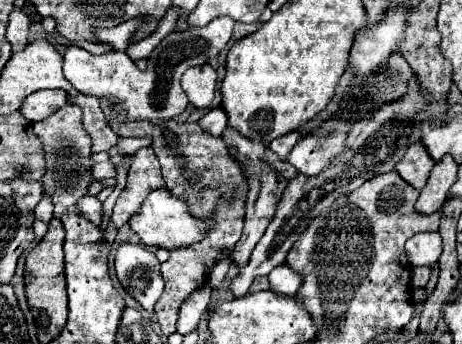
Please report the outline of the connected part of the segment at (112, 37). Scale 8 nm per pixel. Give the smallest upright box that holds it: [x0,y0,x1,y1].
[95,19,143,51]

